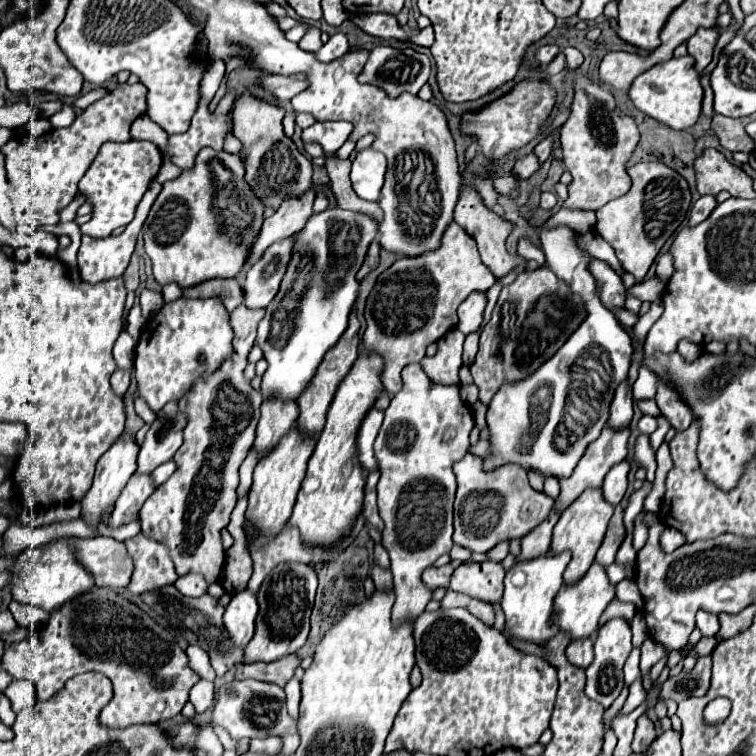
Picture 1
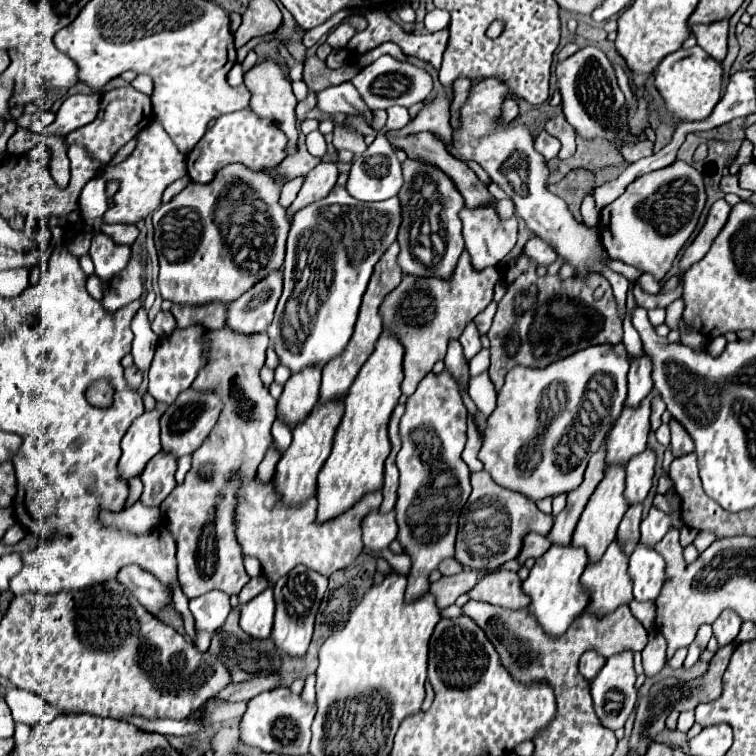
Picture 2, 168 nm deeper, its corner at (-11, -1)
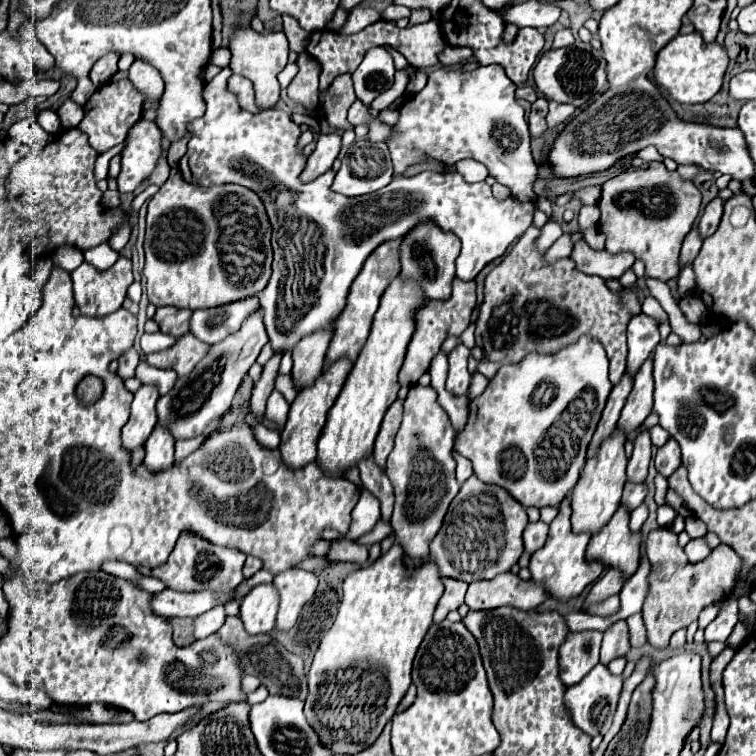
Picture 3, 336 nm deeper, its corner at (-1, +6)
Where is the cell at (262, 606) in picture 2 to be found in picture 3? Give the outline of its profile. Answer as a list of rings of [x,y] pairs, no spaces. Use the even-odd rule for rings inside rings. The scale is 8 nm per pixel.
[[[258,584],[244,598],[240,606],[240,620],[244,622],[246,632],[264,634],[276,626],[278,612],[278,590],[274,584]]]

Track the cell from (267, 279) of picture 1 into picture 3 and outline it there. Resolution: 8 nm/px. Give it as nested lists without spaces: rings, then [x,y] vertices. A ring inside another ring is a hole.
[[[256,296],[250,300],[238,300],[238,304],[228,304],[222,308],[198,310],[190,318],[190,332],[208,346],[222,342],[228,334],[238,332],[242,320],[258,308]]]

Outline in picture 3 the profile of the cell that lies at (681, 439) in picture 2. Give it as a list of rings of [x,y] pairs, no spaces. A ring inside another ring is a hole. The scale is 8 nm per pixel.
[[[668,440],[662,448],[658,448],[656,458],[654,458],[654,464],[656,464],[656,470],[664,478],[672,476],[674,470],[678,470],[678,466],[682,464],[680,462],[680,456],[678,456],[678,444],[674,444],[674,440]]]

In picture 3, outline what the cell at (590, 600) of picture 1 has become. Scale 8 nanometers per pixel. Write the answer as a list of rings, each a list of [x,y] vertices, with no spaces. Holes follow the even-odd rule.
[[[620,504],[612,520],[598,534],[592,536],[586,550],[588,560],[602,560],[604,566],[618,568],[624,576],[634,574],[642,556],[642,534],[632,532],[628,522],[630,510],[624,504]]]

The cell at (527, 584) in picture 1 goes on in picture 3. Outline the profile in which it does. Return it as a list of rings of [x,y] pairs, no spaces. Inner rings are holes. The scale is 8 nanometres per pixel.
[[[562,500],[560,504],[560,512],[558,516],[552,520],[550,524],[550,532],[548,532],[548,540],[546,544],[532,554],[530,560],[530,572],[532,572],[532,580],[538,580],[546,586],[546,590],[550,592],[552,598],[558,600],[568,600],[574,598],[578,594],[582,594],[582,590],[600,578],[600,574],[604,572],[604,564],[594,560],[588,562],[586,560],[586,546],[590,540],[590,534],[574,534],[570,528],[570,516],[572,516],[572,508],[570,508],[570,500]]]

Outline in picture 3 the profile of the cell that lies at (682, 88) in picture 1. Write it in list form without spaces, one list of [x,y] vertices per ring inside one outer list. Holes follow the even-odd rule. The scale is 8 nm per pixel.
[[[698,32],[686,36],[678,34],[658,52],[654,78],[656,84],[666,88],[678,102],[698,104],[698,102],[708,102],[722,88],[726,66],[728,66],[728,54],[724,46],[720,46],[718,42],[706,44]]]

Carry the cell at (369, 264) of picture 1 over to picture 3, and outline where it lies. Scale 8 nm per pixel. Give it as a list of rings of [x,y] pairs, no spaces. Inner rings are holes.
[[[402,238],[398,240],[390,240],[386,244],[380,244],[366,260],[366,264],[362,266],[362,272],[356,276],[354,284],[350,286],[348,292],[348,300],[346,300],[346,308],[342,310],[342,314],[338,316],[336,324],[334,324],[334,336],[326,354],[326,366],[330,366],[332,362],[336,362],[338,358],[358,358],[368,334],[370,334],[370,326],[372,326],[372,318],[378,310],[380,304],[380,296],[384,294],[384,290],[388,288],[388,284],[400,274],[400,244]]]

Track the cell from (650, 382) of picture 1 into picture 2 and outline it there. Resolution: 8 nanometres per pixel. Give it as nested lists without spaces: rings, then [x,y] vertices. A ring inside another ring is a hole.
[[[656,395],[654,399],[652,399],[652,417],[650,417],[650,421],[652,421],[652,429],[656,429],[656,427],[660,427],[660,417],[662,417],[662,413],[666,411],[666,403],[662,401],[662,397],[660,395]]]

